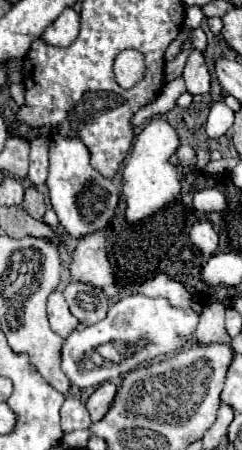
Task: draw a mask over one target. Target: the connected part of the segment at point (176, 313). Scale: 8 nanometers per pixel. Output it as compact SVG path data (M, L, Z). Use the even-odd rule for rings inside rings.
M143 294L125 296L109 308L107 316L101 322L93 326L79 326L65 338L65 344L61 348L63 372L67 374L71 384L77 388L99 386L101 382L117 378L121 372L129 372L151 358L157 358L169 352L179 352L179 348L193 338L197 324L199 324L199 314L193 308L173 308L163 298L147 298ZM107 342L129 344L133 348L133 354L121 360L119 364L115 362L105 362L101 366L89 364L93 350Z

